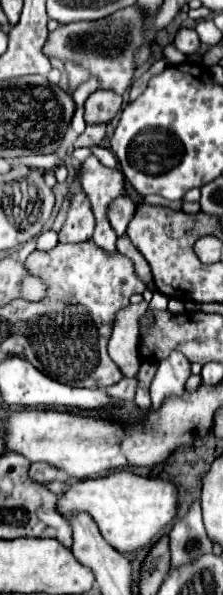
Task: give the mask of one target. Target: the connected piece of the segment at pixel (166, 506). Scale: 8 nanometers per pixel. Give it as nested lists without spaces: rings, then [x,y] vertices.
[[[119,470],[103,478],[71,482],[59,496],[55,510],[67,520],[81,512],[89,514],[95,520],[101,536],[105,536],[107,544],[111,544],[121,554],[127,554],[151,544],[153,538],[161,536],[165,526],[175,520],[177,490],[171,482],[159,478],[143,478],[133,472]]]

